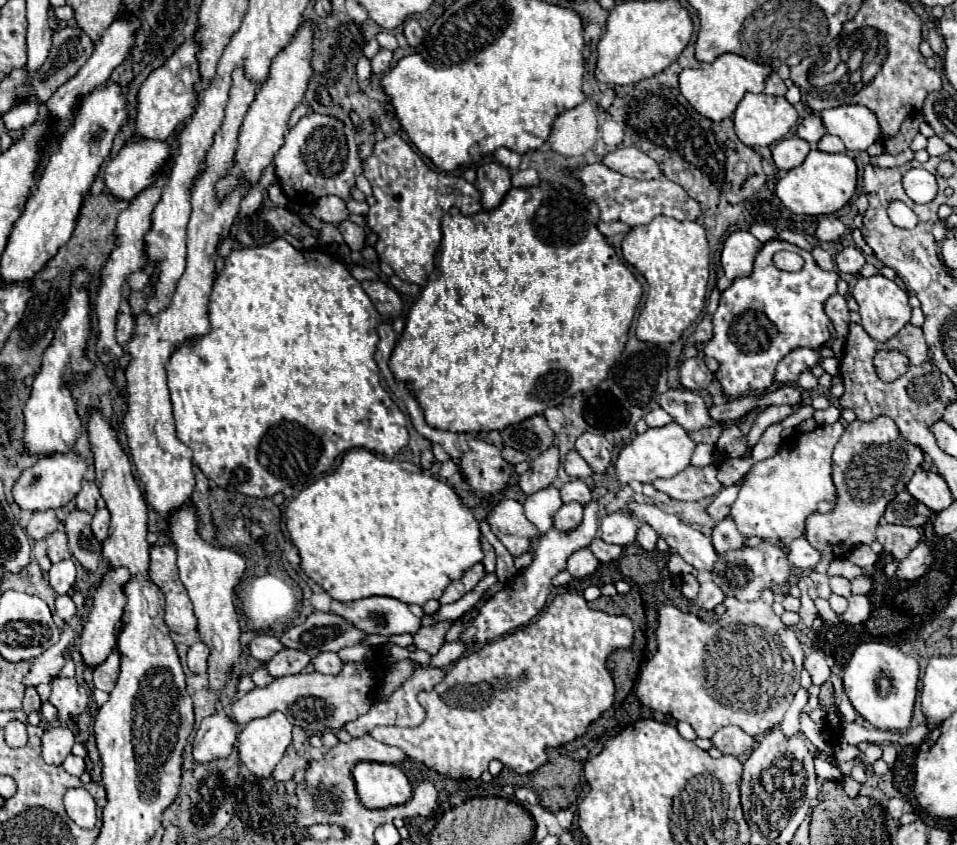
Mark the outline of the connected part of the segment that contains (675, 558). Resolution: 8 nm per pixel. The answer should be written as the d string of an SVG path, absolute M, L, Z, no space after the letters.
M673 553L673 555L669 557L669 571L675 573L675 575L687 575L687 573L693 571L693 567L691 567L689 563L685 563L681 555L675 555L675 553Z

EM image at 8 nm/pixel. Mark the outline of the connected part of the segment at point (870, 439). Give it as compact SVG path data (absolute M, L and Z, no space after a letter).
M881 415L873 421L855 419L847 425L833 451L837 507L827 515L815 513L807 519L807 541L823 555L823 561L815 567L815 571L825 573L835 557L843 557L853 547L871 545L875 541L875 527L885 513L887 503L905 489L905 475L909 473L911 477L921 463L923 451L899 433L891 417Z

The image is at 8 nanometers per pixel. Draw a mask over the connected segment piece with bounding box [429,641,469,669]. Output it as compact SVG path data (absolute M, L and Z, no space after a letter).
M451 641L451 643L445 643L445 645L439 649L439 653L431 657L429 667L445 669L447 665L455 663L455 661L457 661L457 659L459 659L467 649L469 649L469 645L463 643L463 641Z

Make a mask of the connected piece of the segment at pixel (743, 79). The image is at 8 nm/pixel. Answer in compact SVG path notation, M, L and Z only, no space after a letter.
M725 53L705 67L683 69L679 73L679 91L699 115L711 121L723 121L733 115L745 93L761 93L765 89L765 79L771 75L771 71L773 69L767 65L759 65L741 55Z

